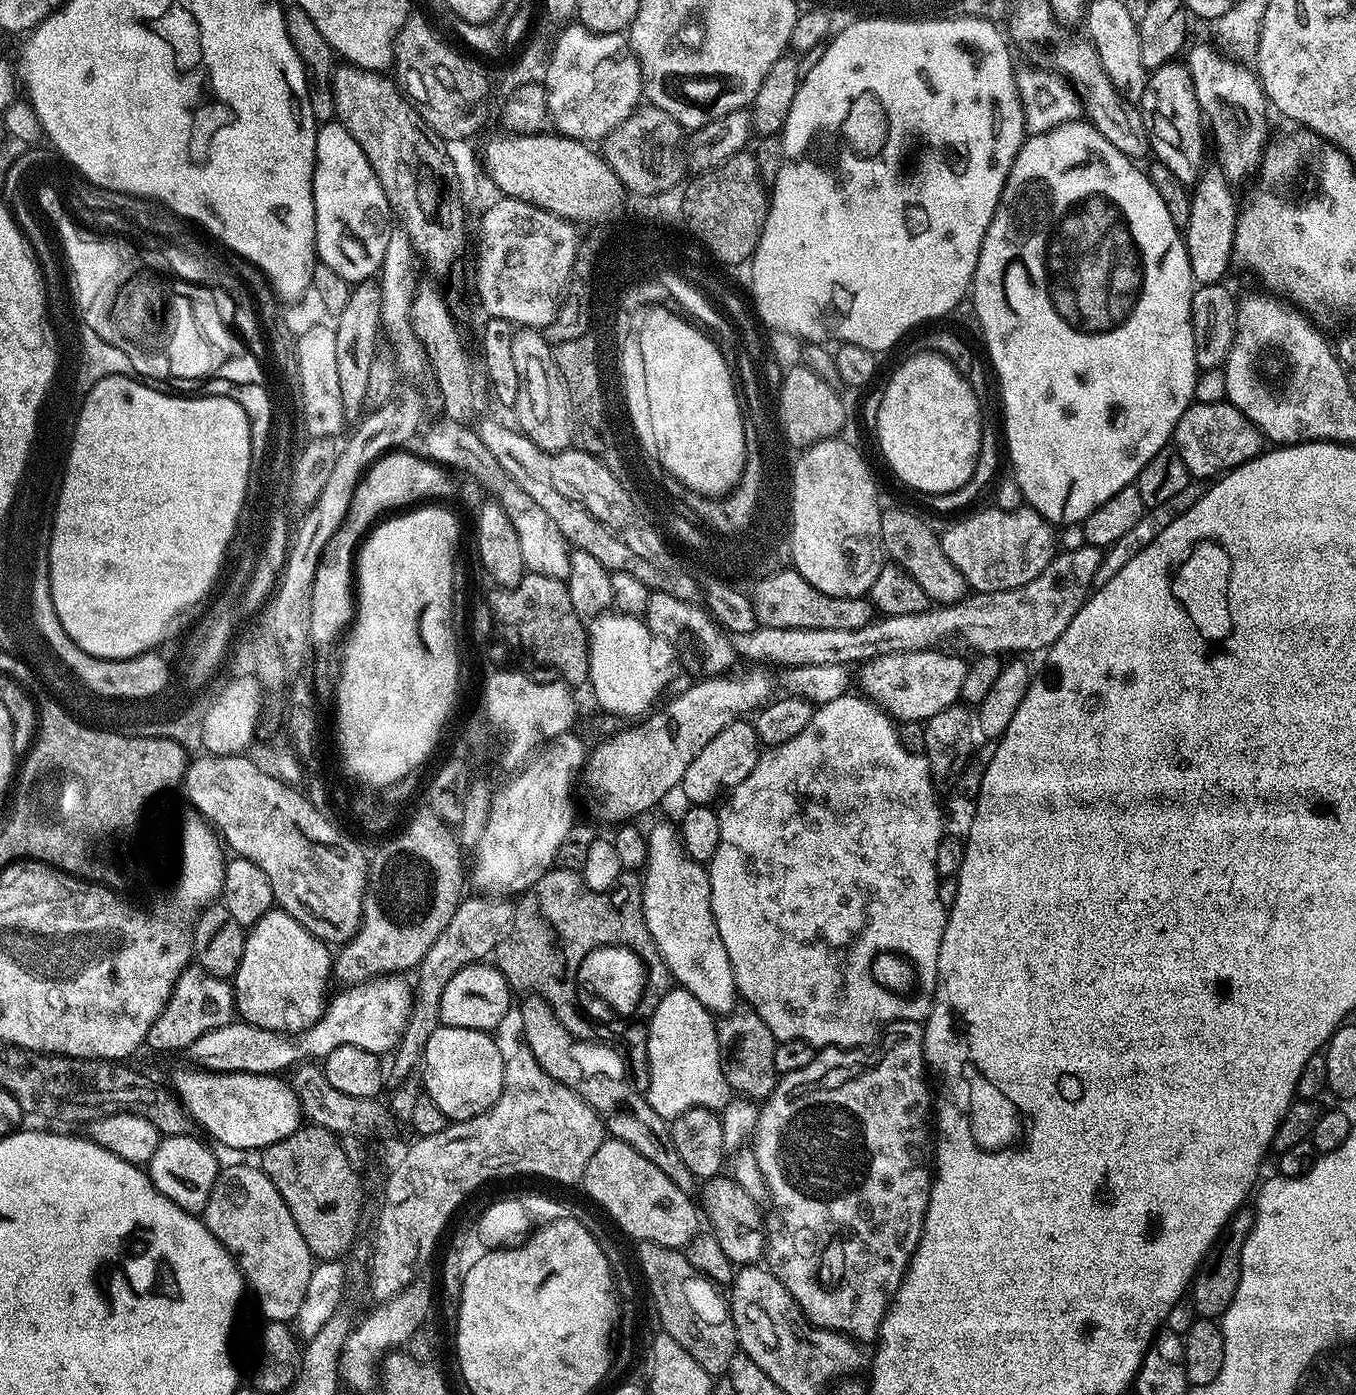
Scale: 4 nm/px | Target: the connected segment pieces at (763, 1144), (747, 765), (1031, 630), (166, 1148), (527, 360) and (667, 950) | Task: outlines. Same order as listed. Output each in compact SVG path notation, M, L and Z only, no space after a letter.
M896 1020L887 1025L882 1039L871 1050L819 1049L815 1058L808 1065L802 1066L802 1070L780 1076L767 1100L759 1105L754 1153L772 1195L773 1205L777 1209L784 1208L780 1212L784 1219L784 1237L781 1240L767 1241L766 1260L770 1271L780 1279L782 1286L786 1286L786 1290L796 1299L810 1323L820 1328L829 1328L831 1332L843 1332L857 1342L875 1341L879 1337L888 1305L904 1280L904 1275L908 1273L908 1264L920 1245L920 1236L924 1232L924 1219L934 1175L934 1124L930 1119L933 1108L934 1092L930 1087L924 1062L924 1026L919 1020Z
M744 718L735 720L730 726L723 728L717 736L710 738L710 742L702 746L698 758L694 758L690 766L686 766L686 774L680 782L679 791L684 792L689 805L711 805L716 802L712 800L719 801L725 793L736 788L738 782L742 782L742 778L750 774L750 770L754 770L761 751L762 745L756 737L755 723Z
M1091 546L1083 547L1053 555L1038 578L1014 590L972 592L953 604L930 606L922 614L873 618L866 626L858 626L858 630L757 626L749 632L735 633L731 637L732 649L737 657L746 656L750 662L770 660L774 664L786 664L790 670L798 666L860 666L886 654L936 650L947 645L944 644L947 640L961 640L976 654L1028 654L1024 652L1047 650L1062 630L1070 626L1074 614L1078 614L1093 589L1092 579L1102 552Z
M191 1134L163 1137L154 1156L146 1165L146 1171L155 1188L166 1194L170 1202L193 1214L203 1213L220 1170L221 1165L216 1164L215 1154L202 1141L195 1140Z
M536 330L517 331L510 351L514 353L514 367L520 383L518 398L511 409L516 415L515 427L543 452L564 452L573 447L565 383L562 374L552 368L543 335Z
M656 824L652 829L650 827L647 829L646 835L648 837L648 862L642 869L644 917L646 926L660 951L660 957L664 959L664 965L668 967L669 977L679 987L692 994L711 1013L731 1013L738 1004L736 979L732 973L730 958L726 954L726 946L722 946L722 934L718 934L718 926L714 922L708 869L686 854L684 844L680 841L679 831L673 825L671 828L668 824Z

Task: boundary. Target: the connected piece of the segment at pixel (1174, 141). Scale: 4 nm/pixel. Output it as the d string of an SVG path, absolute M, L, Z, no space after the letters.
M1173 62L1155 69L1149 75L1146 90L1138 101L1138 107L1145 122L1145 129L1148 132L1151 155L1155 159L1161 160L1170 170L1170 174L1174 174L1174 178L1178 178L1178 182L1182 182L1185 186L1195 185L1205 171L1204 140L1206 144L1206 124L1200 115L1198 98L1194 94L1194 82L1190 78L1187 63Z

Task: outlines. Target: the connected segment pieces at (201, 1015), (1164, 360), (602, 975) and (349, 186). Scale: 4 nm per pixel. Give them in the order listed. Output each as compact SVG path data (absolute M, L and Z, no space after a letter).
M189 966L184 969L182 975L176 980L170 998L166 1002L166 1006L162 1010L162 1014L158 1014L158 1018L154 1018L154 1022L148 1031L147 1047L153 1048L156 1052L180 1052L191 1049L192 1044L202 1038L204 1034L210 1033L212 1030L218 1030L234 1020L234 988L227 979L216 977L212 973L208 973L202 967Z
M1083 119L1070 120L1054 130L1037 132L1025 139L1023 146L1020 148L1020 153L1014 158L1014 166L1006 178L1006 186L1000 195L994 218L986 230L986 238L982 238L982 246L978 254L978 262L976 263L970 289L970 299L981 322L982 339L984 338L984 344L988 347L988 356L992 359L992 368L996 371L997 378L1000 379L1000 396L1004 399L1004 436L1008 439L1008 460L1012 463L1011 479L1018 482L1018 486L1024 495L1025 505L1036 511L1049 524L1053 526L1059 526L1059 524L1083 525L1087 516L1098 506L1102 506L1102 502L1114 498L1114 494L1118 494L1118 490L1129 487L1140 475L1141 470L1146 466L1146 462L1150 462L1150 458L1154 458L1154 454L1161 452L1173 439L1176 423L1180 421L1182 414L1188 409L1188 405L1193 403L1194 386L1198 375L1196 359L1194 358L1194 330L1192 329L1193 291L1194 281L1190 270L1190 262L1188 261L1188 247L1184 245L1181 229L1177 228L1176 223L1170 218L1170 210L1166 210L1166 202L1162 202L1158 190L1154 190L1150 178L1144 173L1143 167L1139 163L1116 150L1095 129L1094 125L1085 122Z
M626 946L600 950L586 960L584 968L574 970L572 996L578 1016L587 1022L589 1031L596 1032L596 1029L604 1027L612 1034L611 1043L625 1061L632 1057L632 1046L645 1044L648 1037L646 1022L651 1019L653 1011L647 1004L651 981L652 972L642 970L640 960L636 960Z
M324 122L316 129L312 193L319 263L342 274L353 286L371 281L382 266L386 242L390 242L394 227L394 213L366 154L362 154L362 146L338 122Z

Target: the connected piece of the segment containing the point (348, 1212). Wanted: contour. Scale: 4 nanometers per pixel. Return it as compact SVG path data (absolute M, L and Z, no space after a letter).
M309 1123L307 1126L297 1128L294 1134L290 1134L284 1140L274 1142L269 1148L263 1149L263 1151L259 1153L259 1156L260 1161L258 1161L258 1167L260 1171L266 1174L266 1178L270 1178L270 1182L274 1182L278 1194L282 1194L282 1202L286 1202L286 1206L290 1210L290 1218L294 1218L294 1226L298 1226L298 1231L302 1234L302 1238L306 1238L306 1246L312 1251L313 1257L320 1262L339 1261L339 1256L341 1255L341 1259L341 1257L351 1249L354 1241L357 1239L356 1226L360 1222L360 1206L364 1202L364 1192L360 1189L361 1173L354 1166L350 1166L350 1158L346 1158L346 1154L342 1150L337 1134L328 1129L320 1128L316 1124Z

